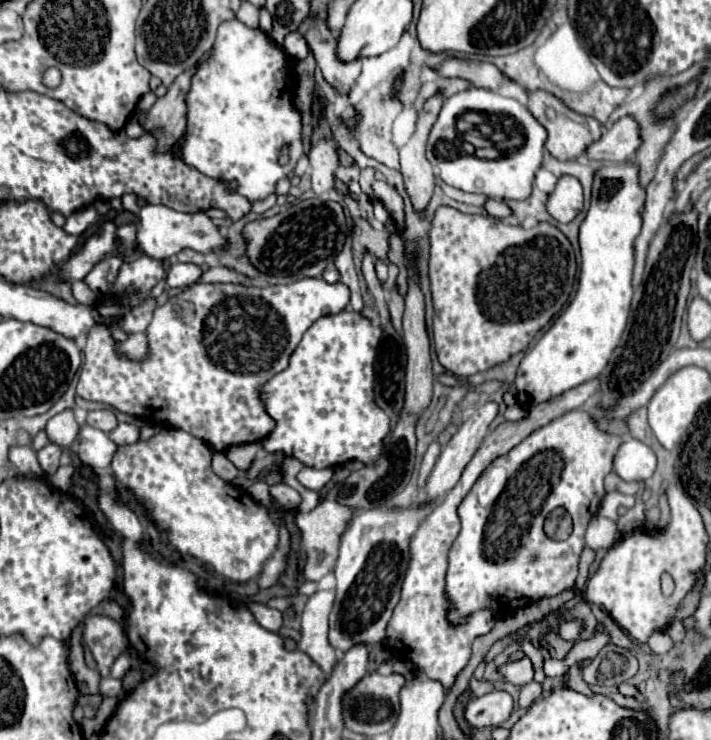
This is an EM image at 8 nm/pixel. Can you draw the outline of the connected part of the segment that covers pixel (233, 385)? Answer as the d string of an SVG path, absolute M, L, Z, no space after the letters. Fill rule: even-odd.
M306 277L306 279L298 279L294 283L288 285L268 285L268 287L246 287L246 285L236 285L236 283L194 283L190 289L178 293L176 297L170 297L164 305L158 305L154 309L154 317L146 329L146 337L148 337L148 357L142 361L132 361L126 355L118 353L118 341L112 337L112 331L106 323L96 323L90 333L88 333L88 341L84 347L84 365L82 365L82 373L80 373L80 381L78 381L78 395L88 399L88 401L98 401L104 405L110 405L114 409L118 409L120 413L126 415L136 415L140 419L146 419L148 423L156 423L160 427L170 427L170 429L182 429L198 439L202 439L206 445L210 443L210 447L214 451L224 453L228 447L234 445L242 445L242 443L254 443L254 441L262 441L268 437L268 433L276 427L276 421L266 413L266 407L260 399L260 389L264 383L268 383L274 375L278 375L280 371L284 371L288 367L288 359L290 353L294 351L294 347L298 347L304 331L308 331L308 327L326 315L336 315L340 311L344 311L348 307L350 301L350 289L344 283L326 283L322 277Z

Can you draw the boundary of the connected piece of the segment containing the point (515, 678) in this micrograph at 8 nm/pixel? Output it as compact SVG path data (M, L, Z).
M522 657L518 661L510 661L510 663L502 665L500 673L504 675L506 681L510 681L518 687L524 687L534 677L534 665L528 657Z

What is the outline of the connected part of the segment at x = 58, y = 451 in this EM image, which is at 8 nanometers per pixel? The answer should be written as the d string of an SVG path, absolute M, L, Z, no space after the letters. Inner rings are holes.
M48 443L46 447L42 447L38 451L38 459L40 459L40 467L44 469L44 473L54 475L58 465L60 465L60 457L62 457L62 447L56 443Z

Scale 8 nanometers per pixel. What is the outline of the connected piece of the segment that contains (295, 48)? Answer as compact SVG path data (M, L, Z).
M292 32L287 35L284 41L284 48L289 56L297 60L303 60L309 54L306 40L299 32Z

